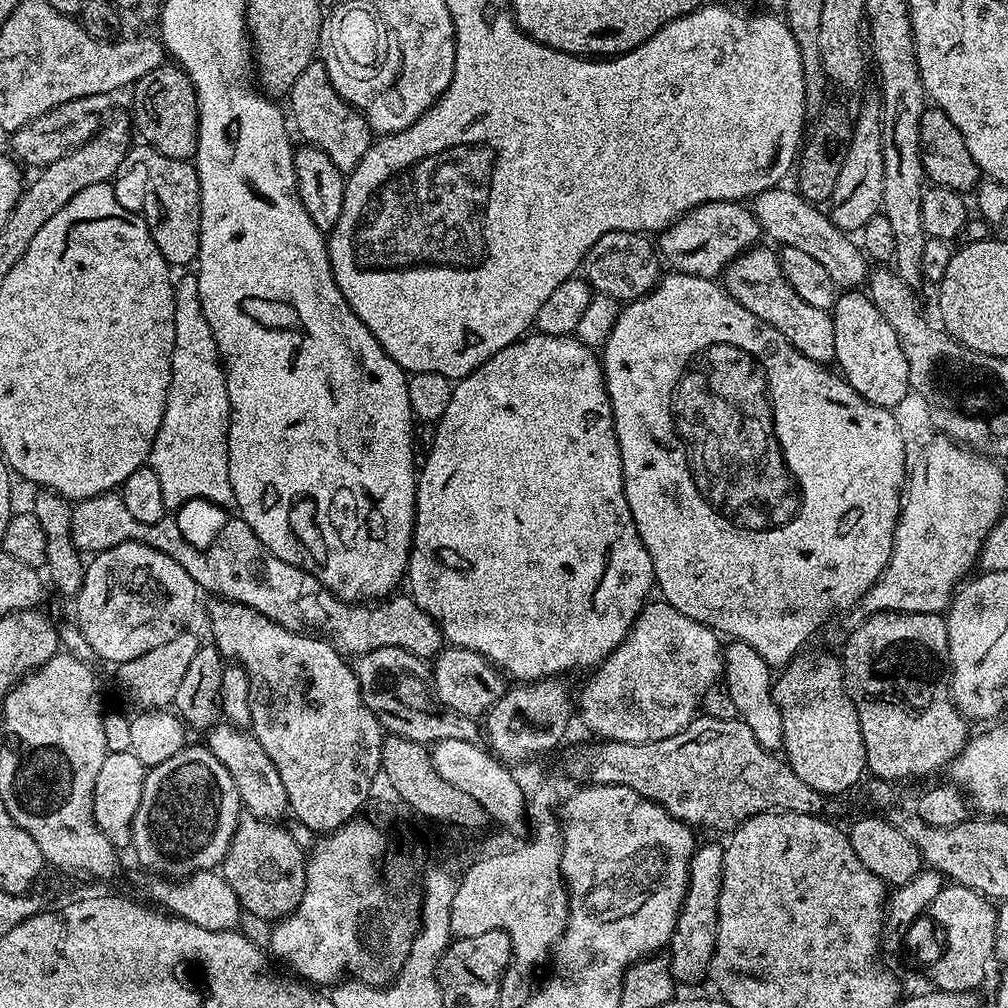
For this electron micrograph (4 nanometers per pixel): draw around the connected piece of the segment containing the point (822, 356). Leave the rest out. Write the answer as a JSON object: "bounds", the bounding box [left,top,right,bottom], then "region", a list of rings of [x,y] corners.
{"bounds":[722,246,836,366],"region":[[[753,246],[734,258],[722,273],[722,287],[733,296],[741,306],[750,310],[762,322],[774,326],[806,358],[825,366],[831,365],[836,358],[834,350],[834,322],[831,312],[818,310],[818,306],[809,306],[794,294],[794,286],[786,282],[782,274],[780,257],[771,247]]]}

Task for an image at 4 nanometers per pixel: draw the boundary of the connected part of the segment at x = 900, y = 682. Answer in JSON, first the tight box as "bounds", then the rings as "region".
{"bounds":[842,612,970,782],"region":[[[874,612],[863,618],[844,644],[842,663],[844,684],[862,726],[867,771],[875,779],[897,782],[947,769],[970,739],[969,721],[956,708],[950,691],[947,619],[938,612]]]}

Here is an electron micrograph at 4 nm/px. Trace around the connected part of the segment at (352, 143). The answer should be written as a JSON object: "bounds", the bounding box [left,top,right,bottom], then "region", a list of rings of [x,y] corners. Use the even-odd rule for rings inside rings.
{"bounds":[286,62,374,172],"region":[[[319,62],[306,66],[306,70],[302,70],[298,78],[294,78],[294,86],[286,94],[287,100],[286,108],[290,113],[291,123],[294,128],[296,123],[296,128],[304,139],[301,141],[322,150],[322,154],[326,154],[326,158],[330,158],[330,162],[334,162],[340,172],[353,172],[356,164],[362,162],[366,150],[370,150],[374,133],[363,114],[344,101],[338,90],[334,90],[326,74],[326,66]]]}

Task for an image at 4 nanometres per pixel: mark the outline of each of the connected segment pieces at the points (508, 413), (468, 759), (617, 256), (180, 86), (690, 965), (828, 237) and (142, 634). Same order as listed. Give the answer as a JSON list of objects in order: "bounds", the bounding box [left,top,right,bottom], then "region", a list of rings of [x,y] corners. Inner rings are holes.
[{"bounds":[407,334,654,682],"region":[[[528,334],[515,340],[494,358],[482,362],[452,389],[446,414],[435,421],[436,437],[430,458],[419,469],[416,481],[416,521],[412,527],[412,549],[408,552],[407,591],[412,601],[440,627],[449,645],[474,650],[495,664],[513,681],[529,682],[556,678],[571,668],[595,669],[615,650],[632,629],[646,601],[654,592],[652,563],[636,529],[626,502],[622,454],[616,437],[612,403],[604,385],[602,360],[575,335],[546,336]]]},{"bounds":[431,738,528,834],"region":[[[455,738],[442,739],[433,743],[431,747],[431,756],[436,772],[440,774],[440,778],[447,780],[451,786],[460,790],[464,794],[470,794],[474,800],[482,805],[487,817],[492,821],[500,824],[508,831],[518,834],[523,828],[525,831],[527,821],[527,805],[528,798],[521,784],[516,780],[513,772],[503,761],[497,760],[485,747],[479,743],[470,742],[466,740],[457,740]]]},{"bounds":[582,231,662,302],"region":[[[610,231],[598,238],[582,265],[584,278],[593,291],[613,297],[617,302],[636,300],[650,292],[659,283],[662,269],[655,245],[649,240],[643,233],[632,231]]]},{"bounds":[130,62,200,161],"region":[[[175,62],[160,64],[158,70],[150,70],[150,74],[142,74],[142,78],[138,78],[136,83],[131,85],[131,92],[130,120],[138,136],[140,131],[139,139],[148,147],[166,154],[166,158],[191,161],[196,155],[198,146],[200,111],[196,87],[192,85],[183,68]]]},{"bounds":[670,844,724,985],"region":[[[704,844],[697,847],[688,867],[688,889],[680,907],[680,913],[674,926],[670,941],[670,959],[672,976],[677,985],[696,984],[708,976],[708,967],[712,965],[712,955],[716,949],[716,931],[718,930],[718,898],[722,890],[722,862],[724,844]]]},{"bounds":[750,187,870,289],"region":[[[784,187],[767,188],[751,197],[750,207],[760,223],[761,233],[769,236],[773,245],[806,250],[806,254],[811,254],[830,273],[830,278],[834,278],[837,289],[859,289],[867,281],[870,271],[870,261],[864,255],[864,249],[833,222],[827,211],[819,212],[816,209],[819,207],[813,201],[791,187]]]},{"bounds":[74,542,198,666],"region":[[[126,542],[105,552],[95,553],[87,561],[84,585],[74,598],[74,623],[82,630],[82,634],[86,634],[86,642],[90,642],[93,657],[101,656],[109,660],[112,666],[119,666],[141,657],[148,650],[165,645],[185,631],[189,627],[188,619],[196,608],[196,596],[198,589],[195,582],[190,574],[186,574],[186,570],[182,570],[182,566],[178,566],[178,562],[174,562],[174,558],[166,558],[166,554],[145,544]]]}]

